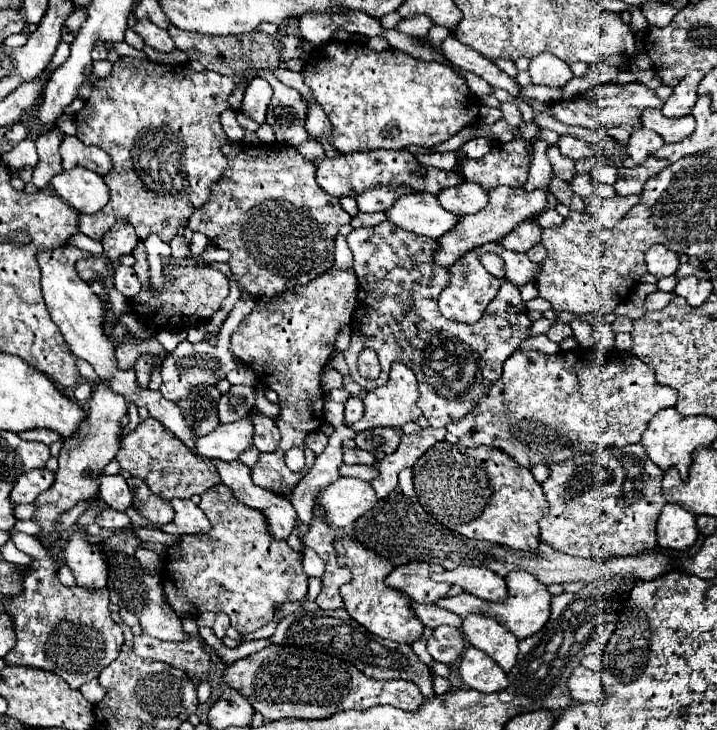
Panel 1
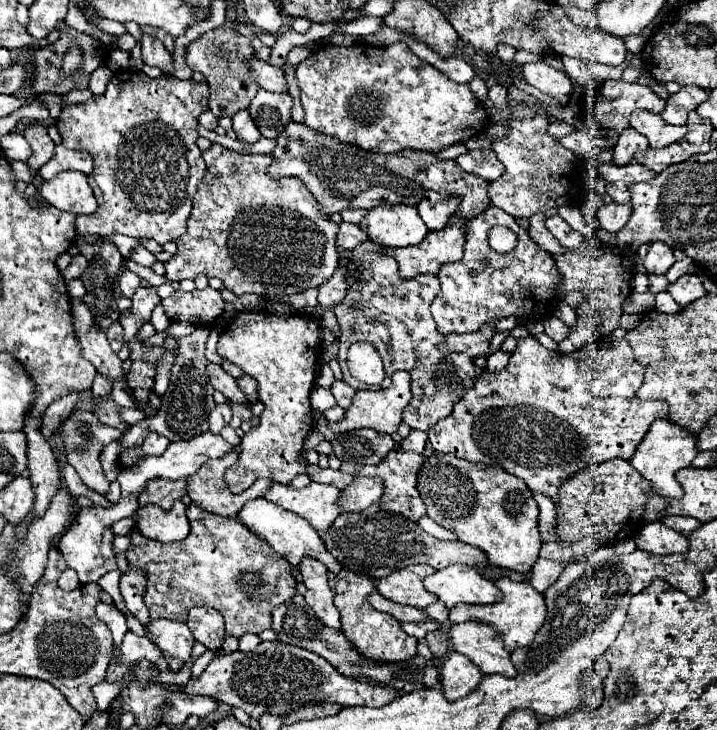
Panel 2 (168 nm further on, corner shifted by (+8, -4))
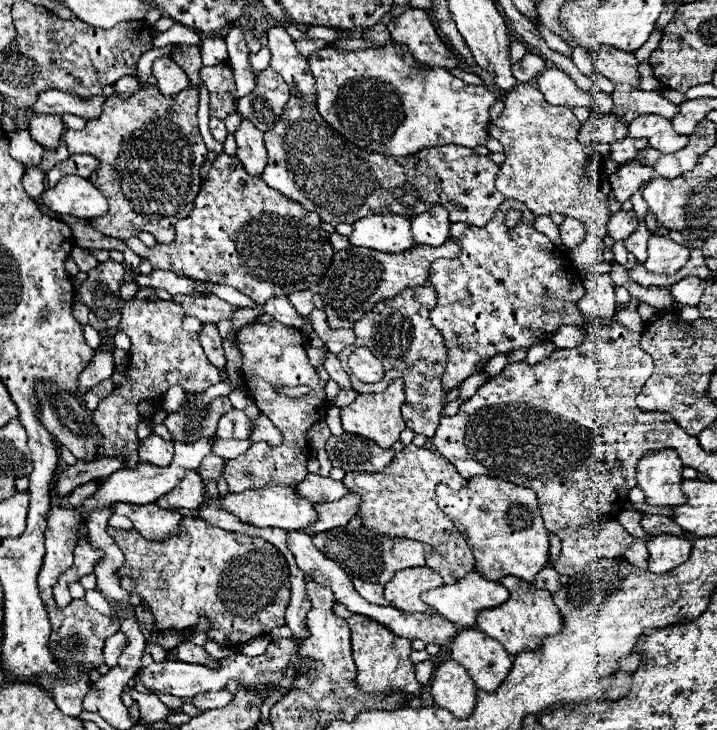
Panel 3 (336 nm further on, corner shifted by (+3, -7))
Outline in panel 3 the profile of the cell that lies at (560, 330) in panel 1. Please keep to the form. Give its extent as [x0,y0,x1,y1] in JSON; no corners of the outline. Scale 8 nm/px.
[551,324,585,348]

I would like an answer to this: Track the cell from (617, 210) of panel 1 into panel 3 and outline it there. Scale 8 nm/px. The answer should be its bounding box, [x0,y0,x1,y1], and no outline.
[607,210,637,240]

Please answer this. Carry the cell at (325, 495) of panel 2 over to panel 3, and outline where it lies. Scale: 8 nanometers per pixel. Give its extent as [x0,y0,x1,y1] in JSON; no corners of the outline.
[223,484,317,530]

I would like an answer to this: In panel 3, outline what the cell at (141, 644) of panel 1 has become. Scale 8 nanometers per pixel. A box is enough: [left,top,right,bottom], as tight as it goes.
[103,632,127,668]

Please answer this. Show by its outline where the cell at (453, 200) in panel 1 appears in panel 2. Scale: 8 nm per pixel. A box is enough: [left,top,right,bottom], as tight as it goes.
[416,191,458,231]

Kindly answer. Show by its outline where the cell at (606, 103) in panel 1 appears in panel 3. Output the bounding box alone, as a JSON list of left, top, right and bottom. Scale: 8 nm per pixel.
[613,84,677,124]

